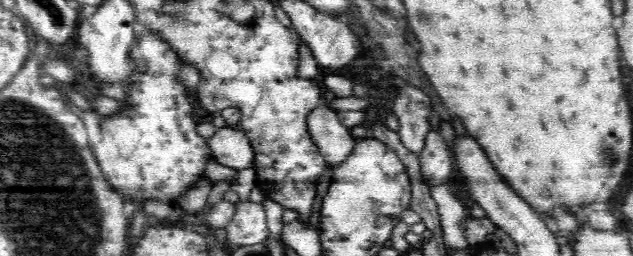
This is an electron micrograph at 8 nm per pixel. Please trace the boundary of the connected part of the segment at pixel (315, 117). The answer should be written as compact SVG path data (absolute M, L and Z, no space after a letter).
M323 103L316 106L307 115L307 129L314 145L324 156L327 166L344 162L356 145L356 138L351 134L351 128L344 126L334 112Z

